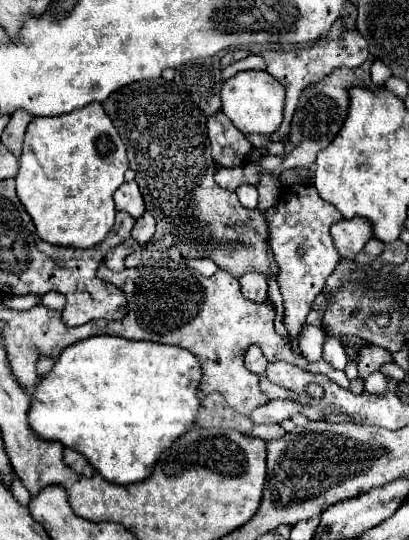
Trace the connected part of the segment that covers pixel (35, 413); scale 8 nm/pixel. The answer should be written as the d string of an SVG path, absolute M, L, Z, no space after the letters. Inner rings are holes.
M88 337L66 347L54 363L54 369L38 381L32 393L28 413L30 427L46 441L60 441L82 453L88 463L110 483L130 485L148 479L164 449L172 447L178 435L194 427L200 411L198 383L202 377L200 361L174 345L156 345L152 341L128 341L120 337Z

